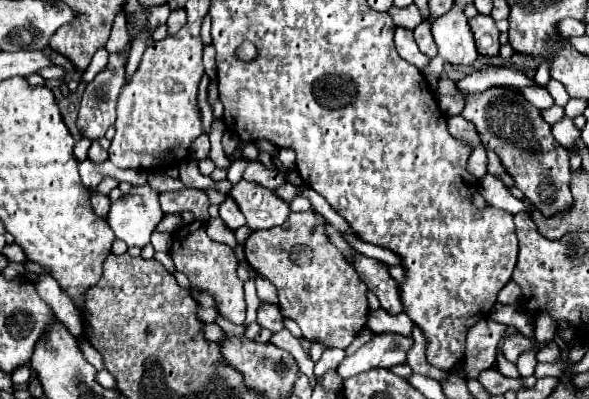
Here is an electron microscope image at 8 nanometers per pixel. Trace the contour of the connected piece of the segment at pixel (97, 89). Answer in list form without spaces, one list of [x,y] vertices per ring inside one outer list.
[[[109,53],[107,67],[99,71],[91,83],[87,83],[77,119],[77,127],[83,137],[91,141],[99,139],[105,135],[109,125],[113,125],[117,97],[125,85],[125,65],[127,53]]]

